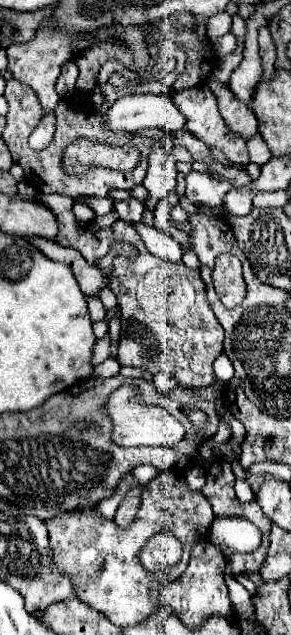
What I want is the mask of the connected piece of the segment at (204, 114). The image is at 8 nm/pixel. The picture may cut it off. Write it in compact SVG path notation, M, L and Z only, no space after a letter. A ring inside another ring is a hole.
M201 83L201 85L197 85L197 87L191 87L191 89L173 93L173 101L175 101L177 109L179 109L179 111L185 115L185 119L187 119L187 125L185 125L185 127L187 127L195 137L199 137L201 141L205 141L209 147L219 149L229 163L239 163L239 165L247 165L247 163L249 163L245 139L237 137L237 133L233 133L233 131L225 125L225 119L221 117L219 109L217 109L215 95L213 95L211 89L207 87L207 83Z

